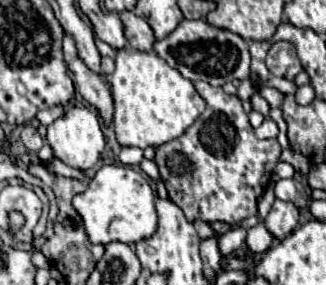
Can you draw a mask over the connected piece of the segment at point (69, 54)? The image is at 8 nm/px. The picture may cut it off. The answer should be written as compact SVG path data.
M70 35L64 37L64 57L66 63L74 75L74 85L80 91L80 95L98 111L104 125L112 123L114 103L112 103L112 91L106 79L94 71L90 71L82 59L76 55L76 45Z

